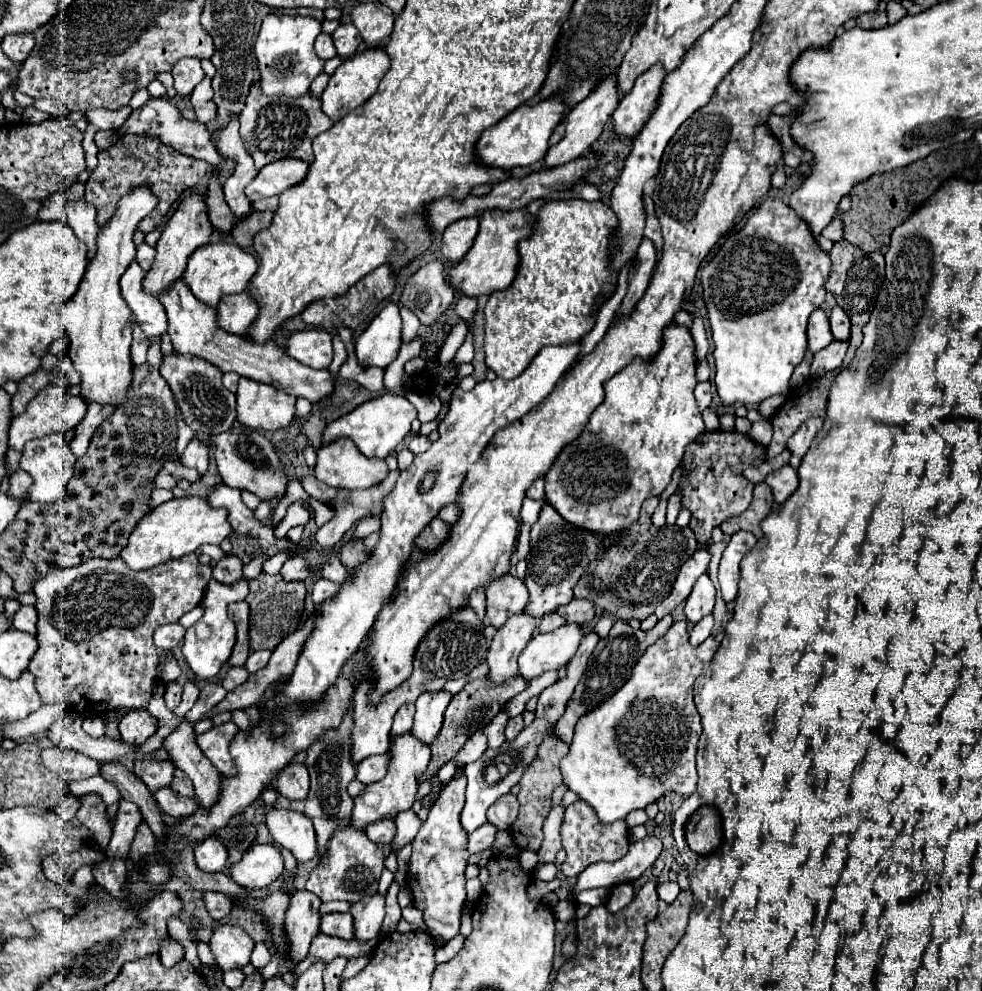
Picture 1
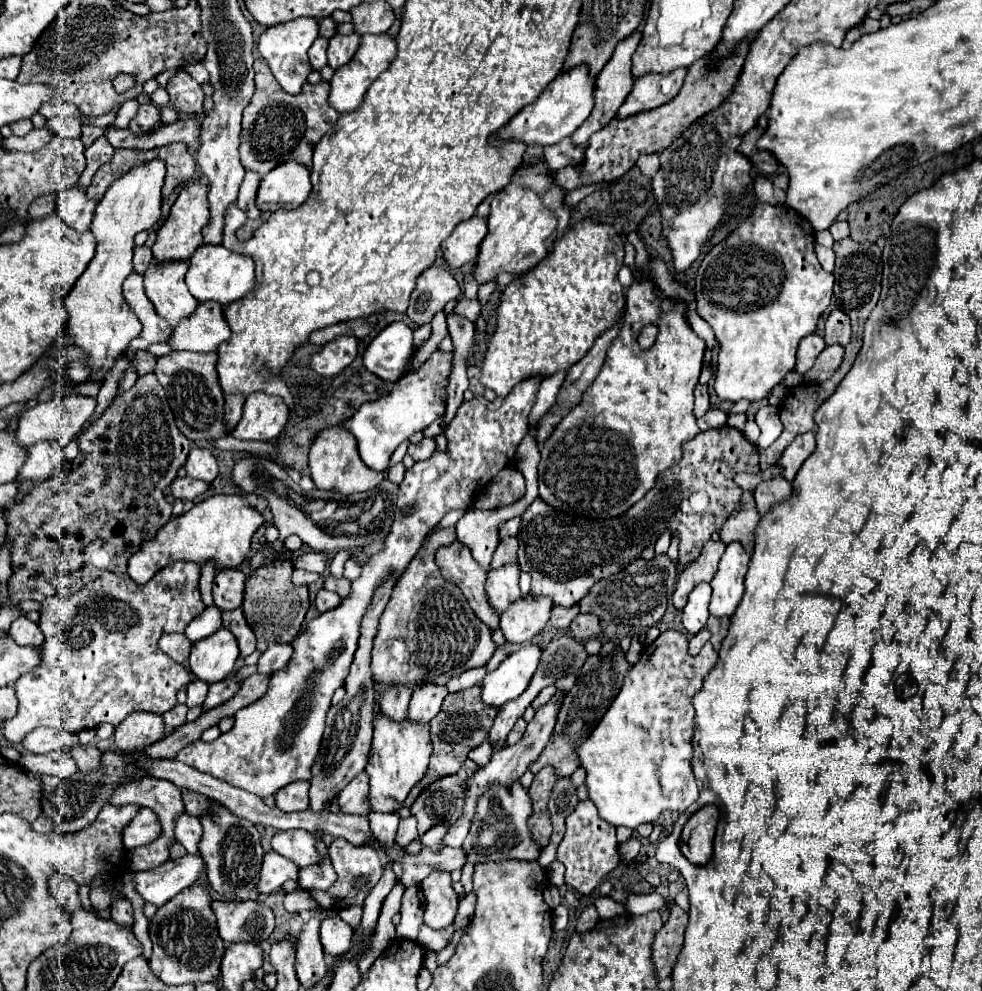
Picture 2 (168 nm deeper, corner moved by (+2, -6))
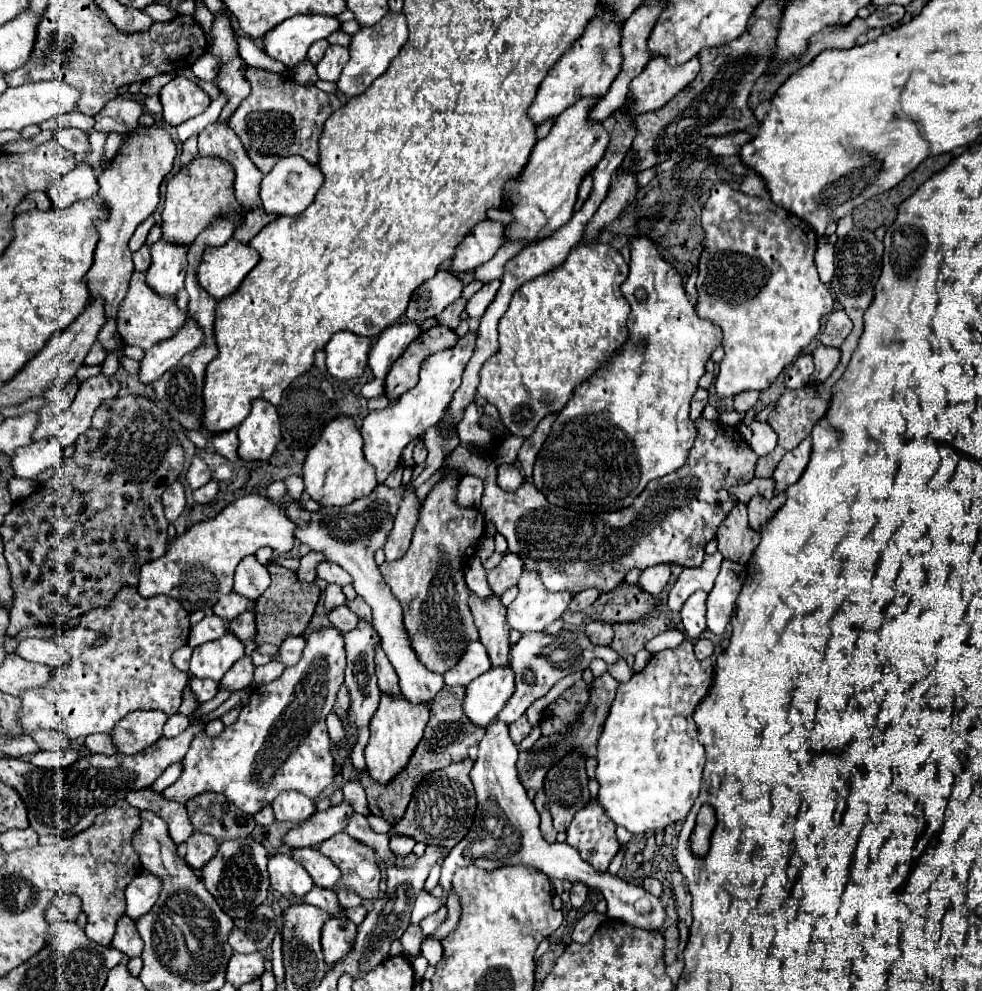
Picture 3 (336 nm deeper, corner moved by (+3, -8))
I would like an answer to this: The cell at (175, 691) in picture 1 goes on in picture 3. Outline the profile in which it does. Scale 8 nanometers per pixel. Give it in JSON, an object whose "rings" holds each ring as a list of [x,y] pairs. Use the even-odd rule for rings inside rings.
{"rings":[[[174,714],[174,716],[170,716],[168,722],[164,724],[164,736],[166,736],[166,738],[174,738],[174,736],[178,736],[184,728],[188,728],[188,724],[190,724],[190,718],[180,716],[180,714]]]}

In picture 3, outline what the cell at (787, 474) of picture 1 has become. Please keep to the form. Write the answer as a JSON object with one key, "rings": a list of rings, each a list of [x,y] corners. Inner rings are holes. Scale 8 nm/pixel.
{"rings":[[[780,492],[776,494],[772,500],[764,500],[760,496],[754,496],[748,504],[748,522],[750,522],[750,528],[760,532],[762,526],[780,510],[780,506],[784,506],[786,502],[786,494]]]}

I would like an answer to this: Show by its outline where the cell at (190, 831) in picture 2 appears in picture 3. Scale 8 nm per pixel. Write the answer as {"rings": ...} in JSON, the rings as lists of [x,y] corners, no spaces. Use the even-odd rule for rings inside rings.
{"rings":[[[194,834],[188,842],[188,854],[186,854],[186,862],[194,868],[200,870],[204,864],[208,864],[216,852],[218,852],[218,842],[208,836],[208,834]]]}

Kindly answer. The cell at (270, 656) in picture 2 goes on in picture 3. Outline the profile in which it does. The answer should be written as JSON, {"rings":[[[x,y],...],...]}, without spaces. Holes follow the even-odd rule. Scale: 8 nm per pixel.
{"rings":[[[290,636],[282,642],[280,646],[280,656],[274,658],[278,662],[284,662],[286,666],[294,666],[300,658],[302,658],[302,650],[306,646],[306,638],[304,636]]]}

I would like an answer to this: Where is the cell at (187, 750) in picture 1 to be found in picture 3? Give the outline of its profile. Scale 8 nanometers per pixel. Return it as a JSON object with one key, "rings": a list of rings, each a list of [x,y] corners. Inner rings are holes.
{"rings":[[[254,838],[222,842],[216,858],[202,868],[202,882],[206,890],[216,898],[220,908],[232,918],[246,918],[252,914],[268,896],[270,874],[268,874],[268,852]]]}

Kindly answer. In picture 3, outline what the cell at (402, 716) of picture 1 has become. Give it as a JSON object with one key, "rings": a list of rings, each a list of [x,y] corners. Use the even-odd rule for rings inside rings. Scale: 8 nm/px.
{"rings":[[[380,642],[376,644],[376,676],[378,676],[378,686],[382,692],[388,692],[388,694],[400,694],[400,686],[398,686],[398,674],[396,670],[392,668],[392,664],[388,662]]]}

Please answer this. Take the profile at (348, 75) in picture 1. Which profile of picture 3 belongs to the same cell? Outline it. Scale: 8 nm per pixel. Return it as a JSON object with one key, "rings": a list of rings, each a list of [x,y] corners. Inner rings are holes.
{"rings":[[[388,12],[376,26],[362,26],[354,36],[350,44],[350,60],[342,70],[340,80],[336,82],[344,98],[352,98],[362,94],[378,76],[382,76],[392,58],[398,54],[400,46],[408,40],[408,28],[406,28],[406,18],[402,12]]]}

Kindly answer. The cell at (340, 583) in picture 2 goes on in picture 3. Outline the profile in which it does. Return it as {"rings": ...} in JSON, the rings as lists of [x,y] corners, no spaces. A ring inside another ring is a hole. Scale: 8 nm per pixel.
{"rings":[[[358,596],[356,600],[352,600],[352,602],[348,602],[348,608],[358,616],[358,618],[364,618],[364,620],[368,620],[368,624],[372,624],[372,610],[370,610],[370,606]]]}

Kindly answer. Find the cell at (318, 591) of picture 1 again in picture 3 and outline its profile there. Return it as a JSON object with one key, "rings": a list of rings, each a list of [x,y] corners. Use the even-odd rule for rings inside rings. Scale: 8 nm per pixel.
{"rings":[[[340,606],[340,608],[332,610],[328,614],[328,618],[330,618],[332,626],[336,626],[342,634],[346,634],[348,630],[354,630],[356,622],[358,622],[358,616],[352,610],[348,610],[348,606]]]}

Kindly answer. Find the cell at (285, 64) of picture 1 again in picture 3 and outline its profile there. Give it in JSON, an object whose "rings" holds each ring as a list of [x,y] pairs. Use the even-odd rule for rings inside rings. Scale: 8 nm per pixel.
{"rings":[[[296,16],[284,20],[264,36],[264,50],[270,58],[280,60],[284,66],[292,68],[306,58],[308,48],[316,40],[328,38],[336,30],[340,30],[340,20],[334,16]]]}

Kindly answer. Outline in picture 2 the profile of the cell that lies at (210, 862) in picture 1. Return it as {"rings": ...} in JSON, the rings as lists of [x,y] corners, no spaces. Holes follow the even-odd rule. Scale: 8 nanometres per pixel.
{"rings":[[[185,854],[183,858],[169,860],[147,872],[133,872],[137,892],[155,906],[167,904],[181,890],[193,886],[205,872],[205,862],[199,854]]]}

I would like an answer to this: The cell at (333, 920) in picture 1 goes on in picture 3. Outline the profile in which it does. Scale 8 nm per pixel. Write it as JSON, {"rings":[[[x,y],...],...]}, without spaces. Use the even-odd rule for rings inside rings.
{"rings":[[[330,918],[322,928],[322,950],[326,964],[336,964],[352,950],[356,938],[356,924],[350,920]]]}

